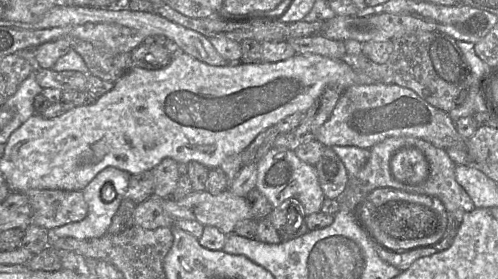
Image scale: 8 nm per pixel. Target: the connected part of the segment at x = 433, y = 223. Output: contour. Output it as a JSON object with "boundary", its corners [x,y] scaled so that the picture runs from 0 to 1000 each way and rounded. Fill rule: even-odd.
{"boundary":[[[783,670],[745,685],[719,735],[713,771],[755,875],[787,900],[869,882],[892,853],[900,817],[900,767],[882,710]]]}

